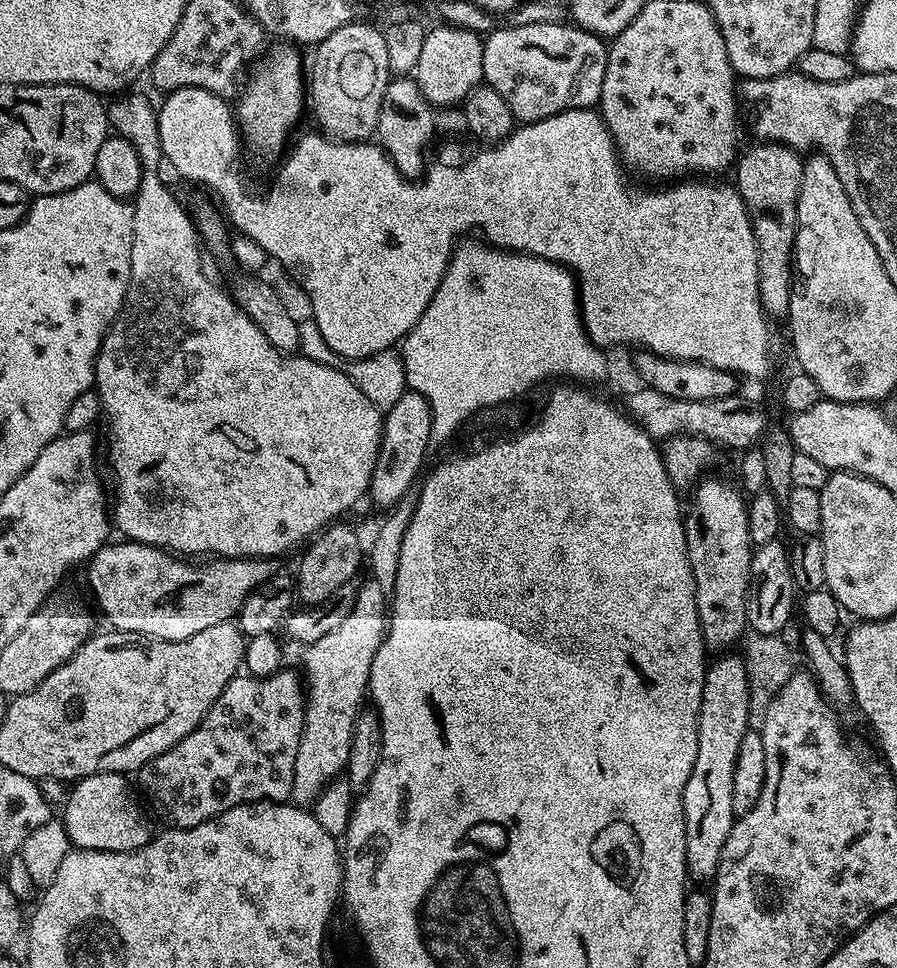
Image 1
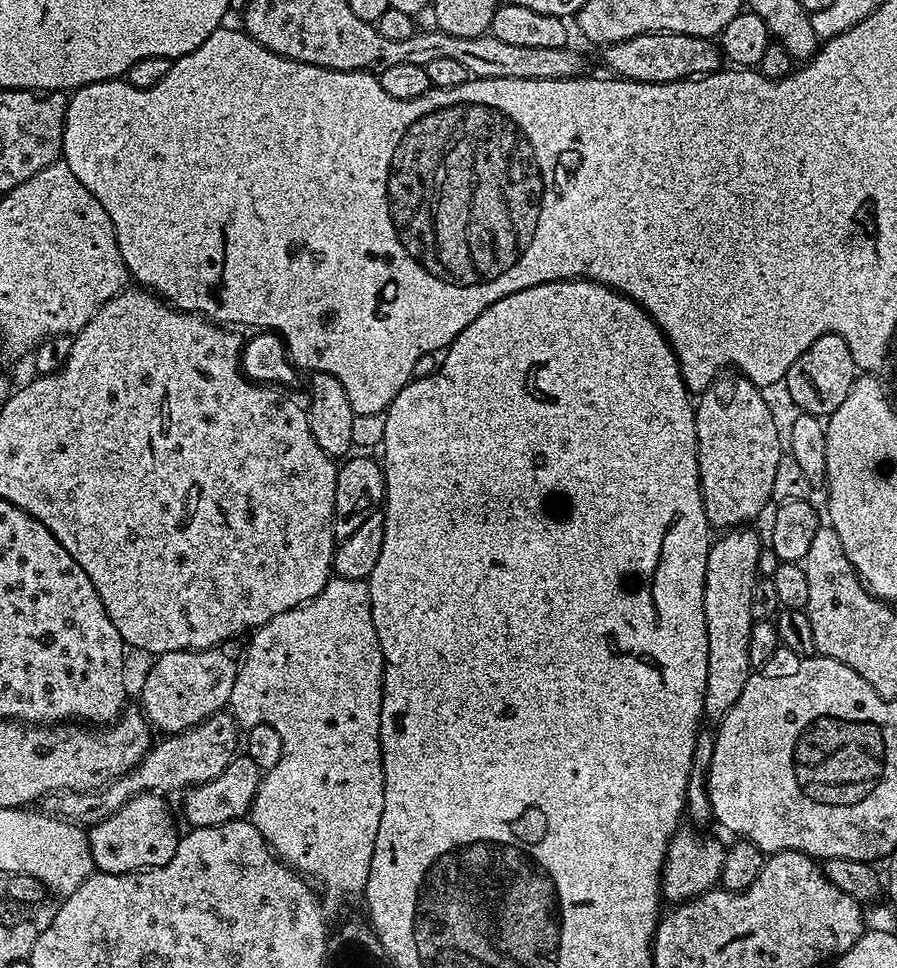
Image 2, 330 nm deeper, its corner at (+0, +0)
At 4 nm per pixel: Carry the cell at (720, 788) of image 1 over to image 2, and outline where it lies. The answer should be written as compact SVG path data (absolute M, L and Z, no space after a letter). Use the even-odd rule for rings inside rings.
M736 526L725 531L721 540L713 539L708 549L706 562L706 582L704 583L704 609L706 610L706 638L708 639L708 665L706 666L706 690L704 691L704 716L713 722L723 720L725 714L738 702L742 686L746 686L752 663L748 657L750 650L750 630L754 623L750 614L750 593L758 575L756 567L762 540L752 526Z

